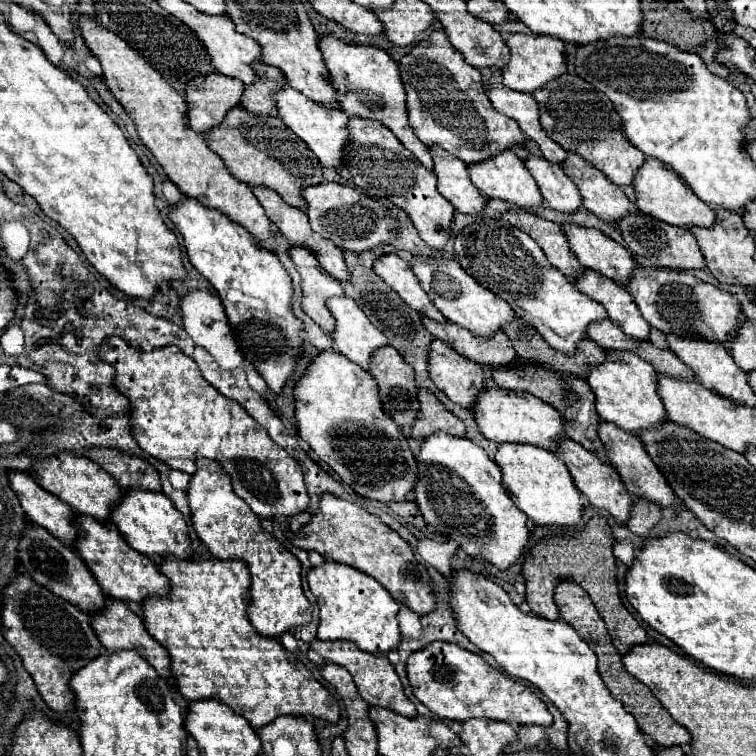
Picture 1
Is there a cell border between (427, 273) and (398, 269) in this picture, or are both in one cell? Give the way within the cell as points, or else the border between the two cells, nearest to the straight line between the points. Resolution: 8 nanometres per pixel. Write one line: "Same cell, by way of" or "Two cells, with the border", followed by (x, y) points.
Two cells, with the border (410, 263), (423, 290), (429, 295), (431, 302), (437, 307), (437, 310), (440, 310), (441, 314), (445, 316), (446, 321)

